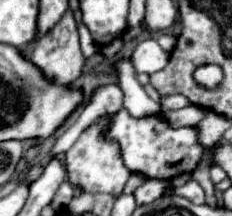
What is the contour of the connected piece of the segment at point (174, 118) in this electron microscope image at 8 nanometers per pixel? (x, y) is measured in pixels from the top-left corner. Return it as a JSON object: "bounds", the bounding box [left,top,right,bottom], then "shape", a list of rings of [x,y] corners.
{"bounds":[162,105,210,127],"shape":[[[188,105],[184,109],[178,109],[178,111],[162,111],[164,119],[174,125],[174,127],[194,127],[198,125],[210,111],[208,109],[202,109],[202,107],[196,107],[196,105]]]}

